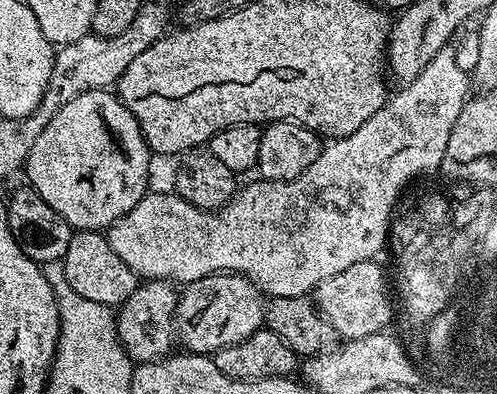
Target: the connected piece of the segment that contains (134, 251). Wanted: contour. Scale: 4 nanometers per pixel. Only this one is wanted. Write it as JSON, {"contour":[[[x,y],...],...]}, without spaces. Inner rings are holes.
{"contour":[[[446,48],[439,51],[427,64],[427,68],[423,68],[423,72],[414,82],[404,83],[400,87],[401,91],[394,98],[392,95],[385,101],[383,108],[379,108],[379,112],[375,112],[375,116],[371,116],[371,120],[364,122],[358,130],[351,132],[351,136],[332,139],[322,149],[319,160],[315,160],[315,164],[311,164],[311,168],[307,168],[307,172],[303,172],[295,180],[287,180],[286,182],[256,180],[257,182],[251,183],[250,186],[242,185],[231,201],[219,210],[201,210],[198,206],[193,206],[187,200],[180,198],[176,192],[169,192],[169,194],[146,193],[145,198],[139,200],[139,204],[135,204],[135,208],[131,208],[131,212],[127,212],[127,216],[123,216],[118,222],[108,227],[107,237],[111,248],[115,248],[115,256],[119,256],[119,260],[123,260],[123,264],[127,264],[127,268],[135,271],[138,279],[141,280],[168,280],[173,284],[178,284],[177,282],[188,284],[203,276],[232,272],[250,278],[262,295],[269,298],[308,295],[310,292],[316,291],[320,282],[335,276],[335,272],[343,272],[343,268],[351,268],[351,264],[376,259],[377,253],[381,249],[386,249],[387,239],[390,237],[390,223],[393,222],[395,211],[399,206],[397,197],[404,192],[408,182],[413,182],[416,178],[421,178],[424,174],[429,174],[432,170],[436,171],[440,167],[447,152],[447,140],[451,137],[451,128],[455,128],[455,120],[459,120],[459,112],[470,93],[470,75],[469,78],[465,75],[464,68],[457,63],[457,58],[451,50]]]}

